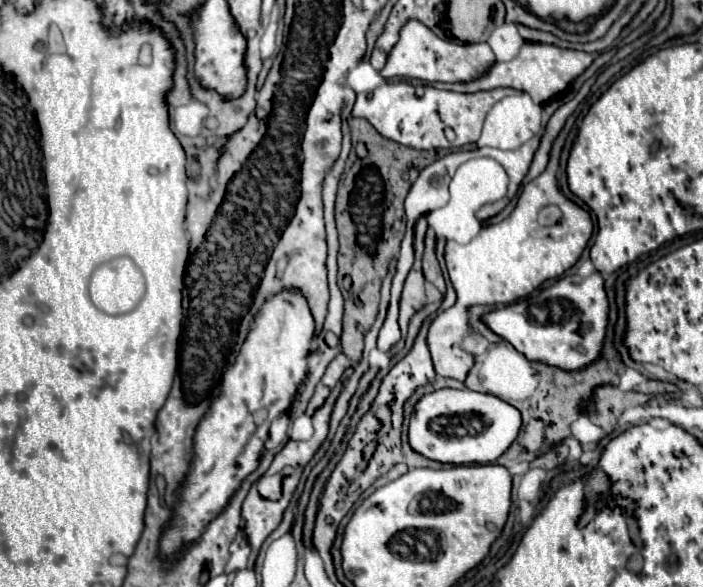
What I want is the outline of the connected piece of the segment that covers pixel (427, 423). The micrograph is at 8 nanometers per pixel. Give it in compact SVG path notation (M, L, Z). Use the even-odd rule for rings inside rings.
M439 389L423 395L417 403L409 425L409 443L417 453L441 463L489 463L505 453L515 441L519 427L519 409L497 399L495 395L471 389Z

